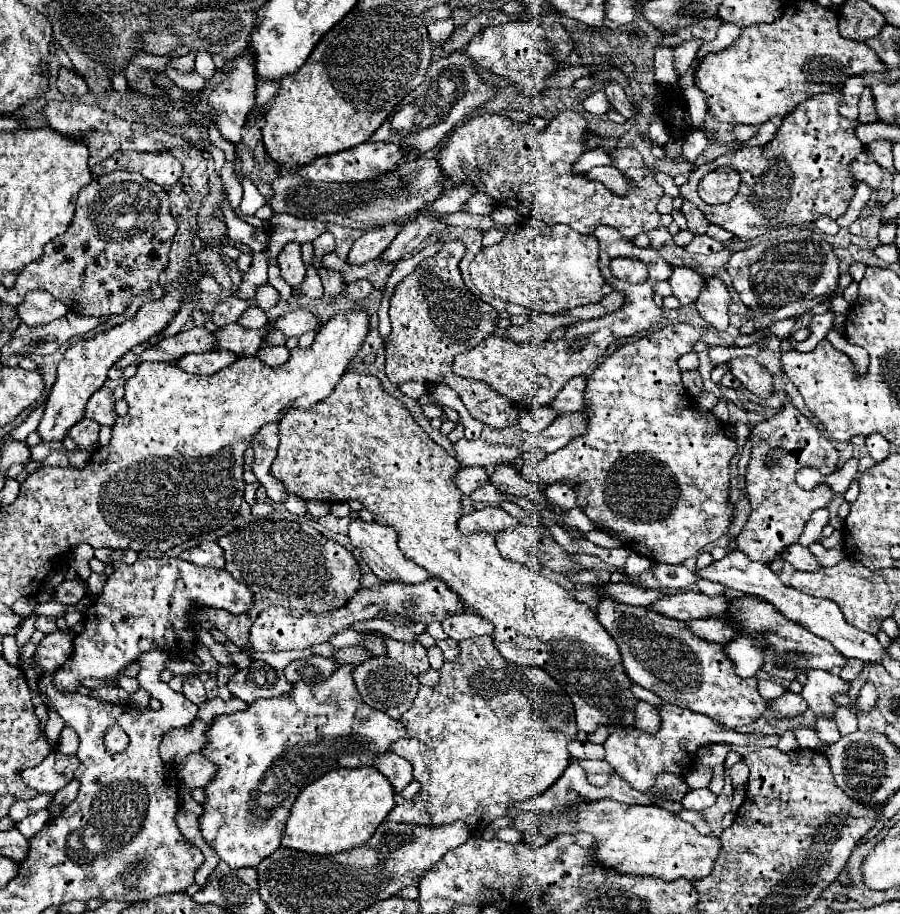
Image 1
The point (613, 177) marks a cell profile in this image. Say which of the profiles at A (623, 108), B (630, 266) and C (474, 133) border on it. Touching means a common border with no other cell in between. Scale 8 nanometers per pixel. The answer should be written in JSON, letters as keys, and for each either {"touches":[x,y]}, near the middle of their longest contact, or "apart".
{"A":"apart","B":"apart","C":{"touches":[608,187]}}

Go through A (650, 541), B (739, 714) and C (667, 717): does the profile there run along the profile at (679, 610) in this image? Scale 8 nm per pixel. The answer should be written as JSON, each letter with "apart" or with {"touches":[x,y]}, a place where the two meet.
{"A":"apart","B":{"touches":[667,615]},"C":"apart"}

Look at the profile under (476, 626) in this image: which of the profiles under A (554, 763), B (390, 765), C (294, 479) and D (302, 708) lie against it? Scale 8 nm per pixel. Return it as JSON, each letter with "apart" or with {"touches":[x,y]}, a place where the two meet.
{"A":{"touches":[474,637]},"B":"apart","C":{"touches":[488,621]},"D":"apart"}

